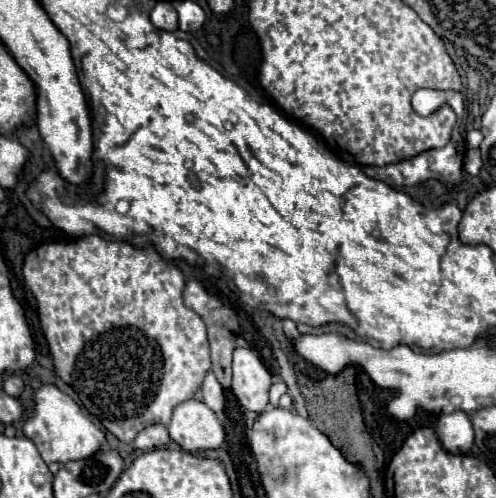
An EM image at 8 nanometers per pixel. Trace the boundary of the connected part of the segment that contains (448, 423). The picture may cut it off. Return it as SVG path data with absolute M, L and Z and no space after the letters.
M464 411L442 415L436 425L436 435L448 453L466 453L474 445L474 429Z

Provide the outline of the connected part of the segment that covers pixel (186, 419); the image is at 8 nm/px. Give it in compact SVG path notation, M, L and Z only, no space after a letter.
M198 399L180 403L174 409L168 431L170 439L188 453L220 449L224 443L224 429L214 411Z

